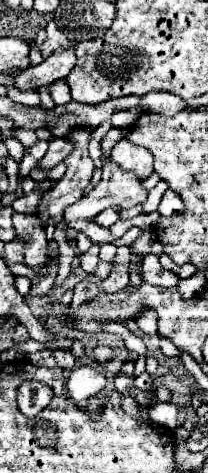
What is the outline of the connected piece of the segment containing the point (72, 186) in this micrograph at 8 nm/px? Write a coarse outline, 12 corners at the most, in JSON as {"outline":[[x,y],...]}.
{"outline":[[74,127],[66,173],[42,195],[38,215],[60,223],[94,173],[88,143],[94,129]]}

